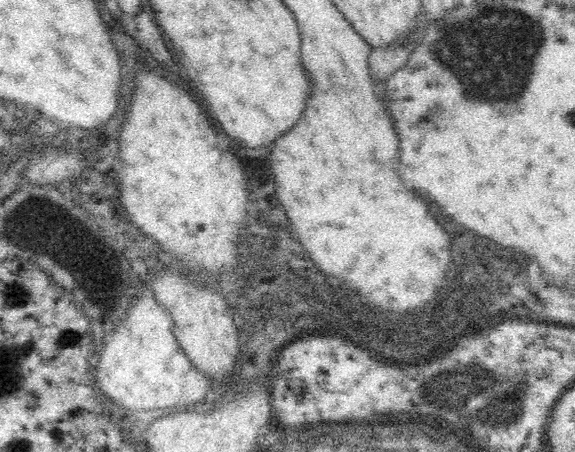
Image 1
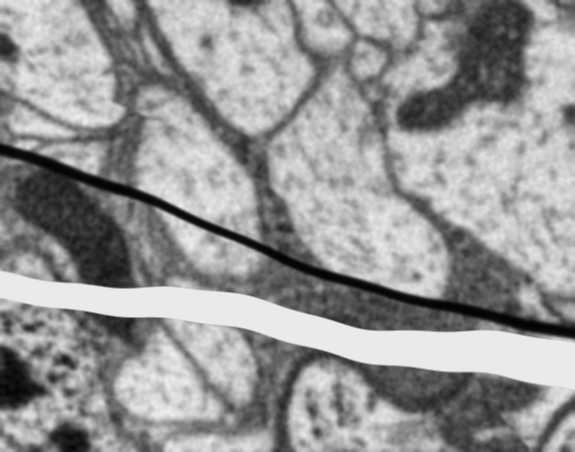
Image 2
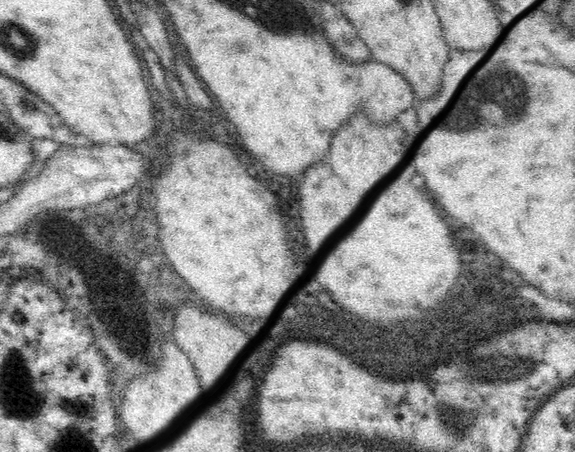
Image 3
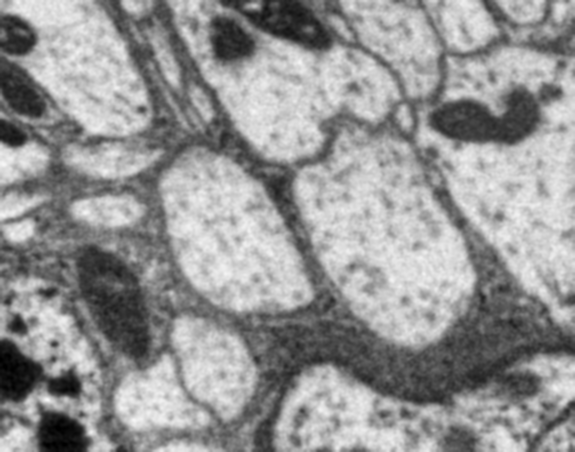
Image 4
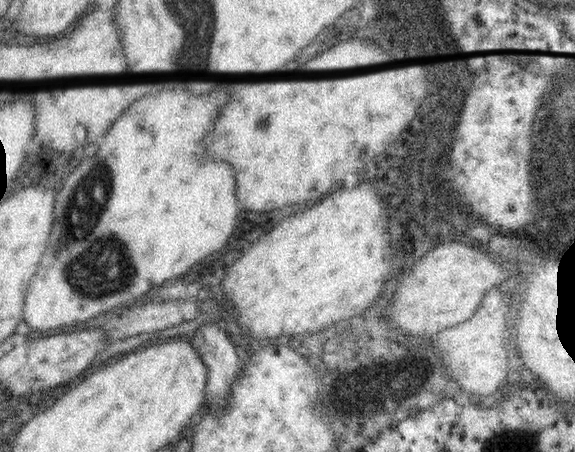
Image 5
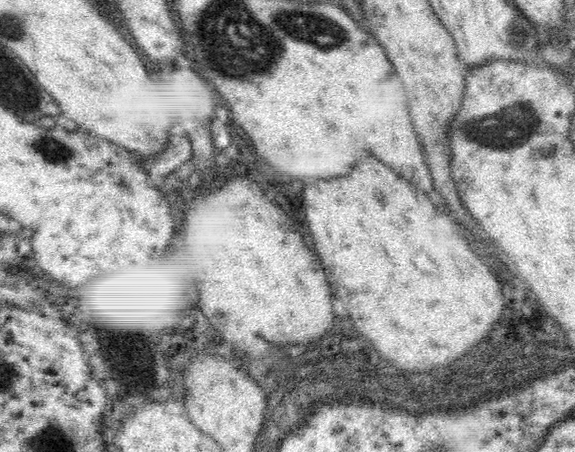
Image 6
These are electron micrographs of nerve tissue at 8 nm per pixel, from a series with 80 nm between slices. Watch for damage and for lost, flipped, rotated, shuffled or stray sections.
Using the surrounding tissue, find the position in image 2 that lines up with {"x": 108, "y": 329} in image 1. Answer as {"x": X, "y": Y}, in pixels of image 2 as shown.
{"x": 116, "y": 340}

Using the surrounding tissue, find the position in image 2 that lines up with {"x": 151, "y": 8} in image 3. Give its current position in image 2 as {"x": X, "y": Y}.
{"x": 132, "y": 1}

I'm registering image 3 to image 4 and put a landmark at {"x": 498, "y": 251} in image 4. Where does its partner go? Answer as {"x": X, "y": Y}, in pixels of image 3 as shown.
{"x": 492, "y": 245}

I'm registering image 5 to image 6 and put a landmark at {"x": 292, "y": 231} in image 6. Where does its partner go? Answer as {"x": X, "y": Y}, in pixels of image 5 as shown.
{"x": 290, "y": 217}

